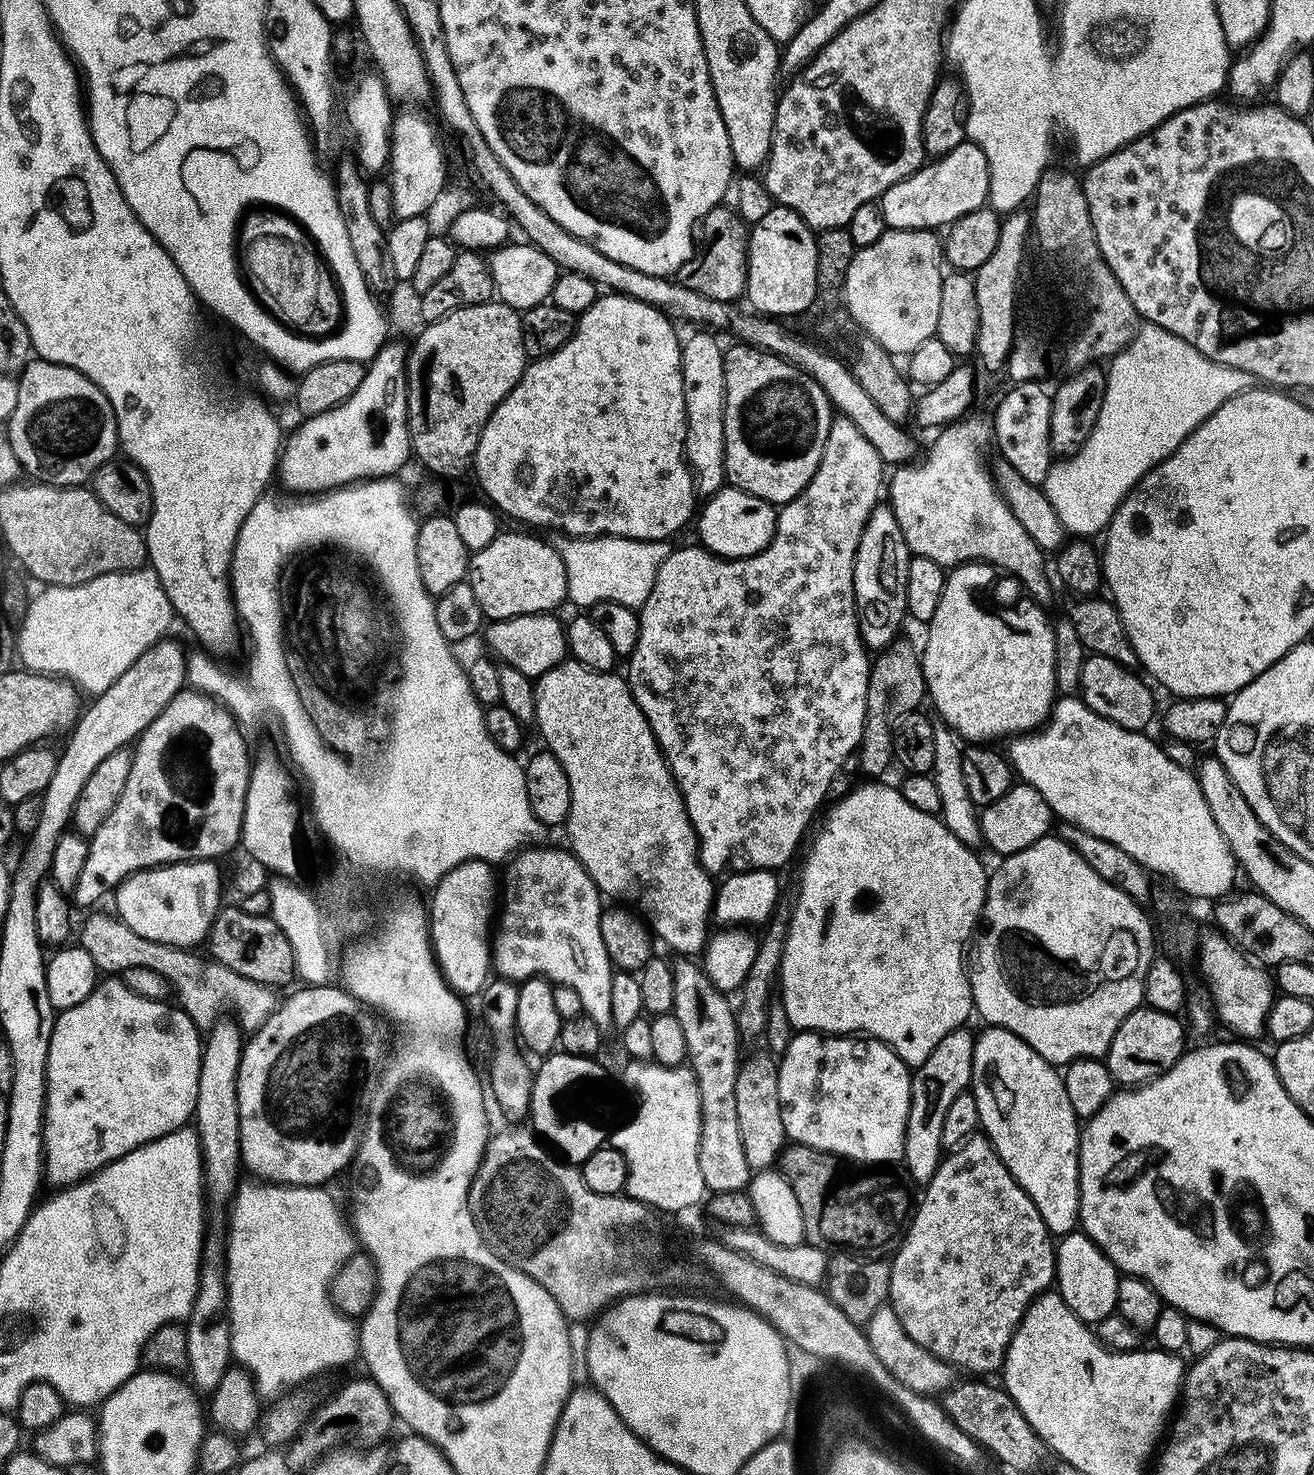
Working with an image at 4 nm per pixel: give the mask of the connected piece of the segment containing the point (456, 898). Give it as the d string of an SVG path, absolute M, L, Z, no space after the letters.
M467 860L445 874L436 885L430 903L430 935L436 953L436 962L452 991L469 998L488 980L492 962L490 929L494 924L494 909L498 904L498 876L492 873L493 865L487 860Z

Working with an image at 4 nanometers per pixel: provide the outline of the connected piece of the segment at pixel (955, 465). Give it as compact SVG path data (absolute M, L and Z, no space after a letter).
M973 414L965 415L963 418L960 418L960 419L956 420L955 422L953 422L949 425L941 427L939 429L939 431L937 431L935 433L935 436L937 435L936 441L934 441L933 444L929 446L928 453L925 454L925 452L924 452L923 455L921 455L919 457L919 459L917 459L915 462L907 463L903 466L897 467L895 469L895 471L893 471L893 472L896 472L896 473L893 474L893 476L892 476L892 473L891 473L890 479L887 481L887 484L886 484L886 500L887 500L887 503L891 507L892 513L894 514L894 518L898 518L898 526L902 526L902 534L906 538L906 542L908 543L908 550L909 550L909 553L911 553L912 556L921 556L922 558L930 558L930 562L938 562L939 564L941 564L942 567L945 568L945 570L951 570L951 569L955 568L957 564L971 564L973 562L983 562L983 563L986 563L986 564L991 564L992 567L997 569L997 570L1003 570L1003 568L1005 568L1005 570L1008 571L1010 575L1017 576L1017 578L1020 579L1022 583L1024 583L1025 590L1028 591L1029 594L1032 595L1034 599L1036 599L1036 600L1033 600L1033 601L1035 601L1035 603L1037 605L1040 605L1040 606L1047 605L1047 603L1046 603L1047 600L1050 599L1051 596L1052 596L1053 581L1050 579L1050 576L1049 576L1050 581L1048 581L1048 576L1047 576L1046 573L1044 573L1044 558L1046 558L1045 553L1043 551L1041 551L1039 546L1037 546L1035 544L1034 540L1032 538L1030 538L1030 535L1027 534L1026 530L1024 530L1022 528L1021 523L1018 522L1018 519L1016 519L1014 514L1011 513L1010 506L1008 506L1007 502L1005 502L1003 500L1003 498L1000 496L1000 492L996 488L996 484L993 480L993 473L990 471L988 464L987 464L987 466L984 465L984 456L983 456L982 453L980 453L980 448L979 448L979 444L984 444L984 443L987 442L987 440L988 440L988 443L989 443L989 440L990 440L990 424L989 424L989 421L987 419L979 420L978 417L972 416L972 415Z

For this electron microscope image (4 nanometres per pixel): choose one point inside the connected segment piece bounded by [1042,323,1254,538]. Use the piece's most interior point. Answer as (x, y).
(1160, 389)

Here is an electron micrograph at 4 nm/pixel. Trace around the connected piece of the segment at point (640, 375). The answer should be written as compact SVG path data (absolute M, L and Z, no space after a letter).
M604 295L590 310L579 313L576 333L566 346L525 367L524 376L482 430L474 473L489 496L485 497L505 517L513 516L524 524L553 528L568 538L621 536L667 541L687 526L698 508L692 471L684 459L682 340L672 329L673 321L654 306L630 296Z

